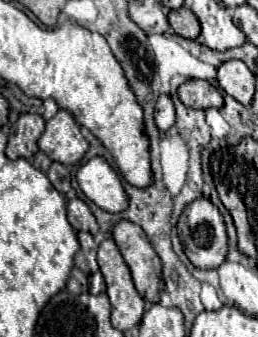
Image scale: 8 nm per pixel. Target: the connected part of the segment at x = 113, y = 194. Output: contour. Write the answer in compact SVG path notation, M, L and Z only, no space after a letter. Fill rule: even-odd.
M91 158L77 172L79 188L89 200L107 212L121 212L127 208L127 194L119 176L103 158Z

